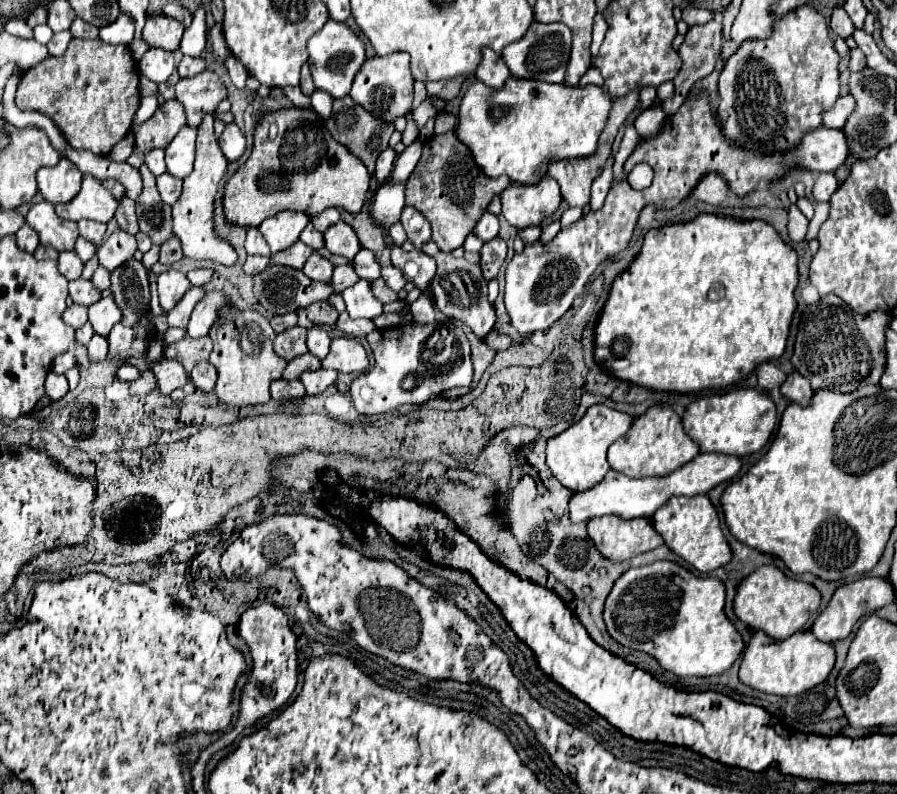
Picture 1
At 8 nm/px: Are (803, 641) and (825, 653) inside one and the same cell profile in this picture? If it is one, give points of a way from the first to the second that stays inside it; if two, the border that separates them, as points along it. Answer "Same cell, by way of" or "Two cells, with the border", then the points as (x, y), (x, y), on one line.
Same cell, by way of (813, 651)

